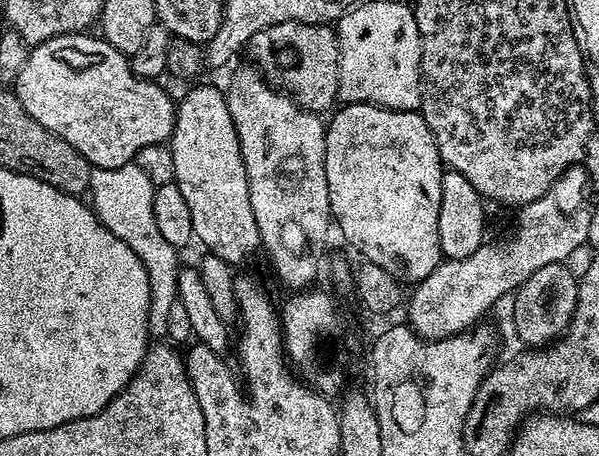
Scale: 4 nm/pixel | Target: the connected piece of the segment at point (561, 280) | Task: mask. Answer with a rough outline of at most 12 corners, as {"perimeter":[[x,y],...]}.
{"perimeter":[[546,264],[515,291],[513,330],[544,348],[569,327],[578,275]]}

